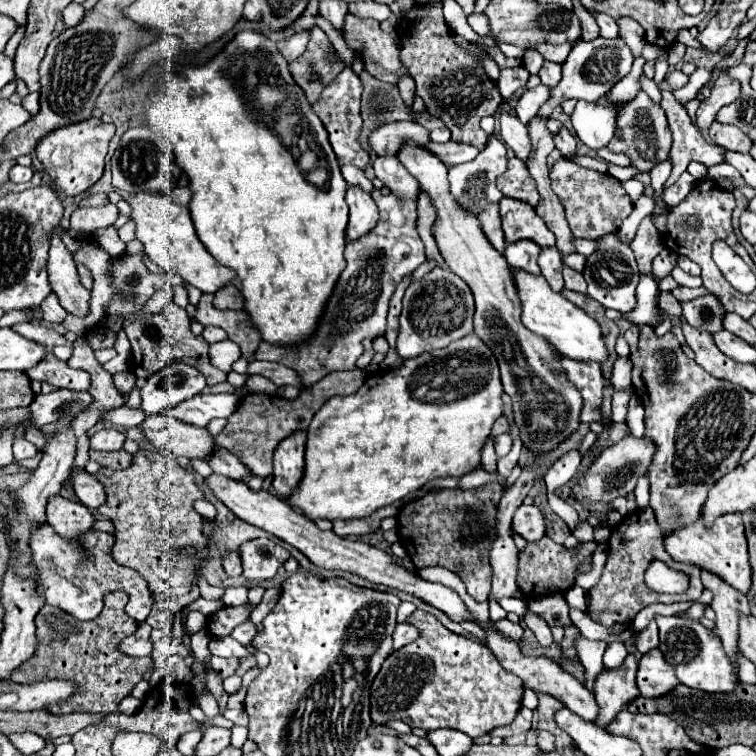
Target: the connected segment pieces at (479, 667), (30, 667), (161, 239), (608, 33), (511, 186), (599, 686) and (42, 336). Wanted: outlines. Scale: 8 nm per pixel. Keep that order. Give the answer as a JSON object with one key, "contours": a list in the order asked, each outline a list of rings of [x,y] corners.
{"contours":[[[[415,610],[406,620],[413,624],[421,635],[417,641],[401,647],[401,651],[391,653],[381,671],[377,673],[373,687],[371,687],[371,719],[373,723],[385,723],[389,719],[401,719],[407,721],[411,727],[421,727],[421,729],[457,729],[463,731],[469,737],[479,737],[489,733],[495,727],[509,725],[517,711],[521,709],[521,699],[523,699],[523,683],[517,679],[513,673],[507,673],[499,663],[497,657],[489,651],[489,647],[451,633],[437,621],[433,615],[429,615],[422,610]]],[[[113,591],[105,597],[105,607],[101,615],[93,621],[73,619],[69,613],[43,605],[35,617],[37,625],[37,653],[21,665],[11,681],[25,685],[33,681],[47,679],[65,679],[73,681],[77,691],[65,703],[51,704],[47,707],[53,715],[73,713],[73,711],[91,711],[91,713],[117,713],[119,703],[131,693],[131,689],[143,679],[143,673],[151,669],[151,657],[127,657],[117,645],[121,639],[133,635],[137,631],[137,621],[125,613],[127,595],[123,591]]],[[[139,191],[131,195],[127,203],[131,205],[131,219],[137,225],[135,235],[143,243],[145,255],[165,272],[171,271],[183,277],[187,283],[206,294],[214,294],[235,277],[235,271],[217,263],[205,245],[197,239],[189,207],[181,207],[173,203],[169,195],[157,191]]],[[[595,13],[595,21],[599,23],[601,27],[601,37],[611,37],[611,39],[617,39],[619,37],[619,27],[617,23],[609,17],[609,15],[601,15],[601,13]]],[[[511,157],[507,163],[507,171],[497,177],[497,189],[511,199],[529,203],[531,207],[537,207],[539,193],[535,189],[533,177],[529,175],[525,163],[521,163],[517,157]]],[[[633,653],[627,655],[625,663],[619,669],[601,671],[595,681],[595,699],[599,703],[599,713],[595,723],[605,729],[605,723],[611,723],[619,711],[623,711],[631,701],[641,693],[635,683],[637,659]]],[[[29,321],[25,323],[17,323],[11,327],[13,331],[17,331],[19,335],[25,335],[25,339],[33,339],[33,343],[41,343],[47,349],[53,349],[57,345],[65,345],[65,347],[73,347],[73,341],[67,341],[63,335],[59,335],[57,331],[45,327],[45,325],[33,325]]]]}

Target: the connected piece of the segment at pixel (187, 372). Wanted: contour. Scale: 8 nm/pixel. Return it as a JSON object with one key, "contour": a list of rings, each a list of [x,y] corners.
{"contour":[[[171,363],[153,373],[141,387],[141,409],[147,415],[165,411],[185,399],[199,395],[205,387],[205,377],[187,363]]]}

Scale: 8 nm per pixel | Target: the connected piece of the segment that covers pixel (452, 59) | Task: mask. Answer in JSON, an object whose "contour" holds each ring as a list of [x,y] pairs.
{"contour":[[[435,1],[429,9],[423,5],[413,5],[399,21],[399,47],[401,61],[409,67],[411,77],[417,83],[417,95],[425,101],[427,111],[439,117],[451,131],[453,141],[463,141],[475,145],[483,151],[487,143],[487,133],[481,129],[481,119],[497,113],[497,103],[501,99],[499,89],[485,73],[481,61],[463,51],[455,39],[453,31],[443,19],[443,3]]]}

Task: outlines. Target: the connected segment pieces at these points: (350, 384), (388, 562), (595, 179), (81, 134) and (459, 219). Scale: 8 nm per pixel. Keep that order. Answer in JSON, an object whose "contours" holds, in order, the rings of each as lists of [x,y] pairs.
{"contours":[[[[361,369],[335,371],[335,373],[329,373],[327,377],[323,377],[313,387],[303,389],[301,395],[293,401],[281,399],[277,395],[259,395],[259,393],[247,395],[247,397],[241,399],[239,411],[235,411],[235,415],[229,417],[229,423],[217,435],[217,445],[225,447],[233,455],[237,455],[241,459],[241,463],[245,463],[245,467],[249,467],[253,471],[253,475],[265,479],[273,473],[273,451],[277,449],[277,445],[285,437],[293,435],[295,431],[305,431],[309,427],[313,415],[319,411],[319,407],[329,397],[355,393],[363,385],[365,377],[367,375]]],[[[215,473],[207,479],[207,485],[239,519],[243,519],[243,521],[247,521],[247,523],[251,523],[259,529],[265,529],[267,533],[279,537],[281,541],[297,547],[317,567],[333,569],[333,571],[347,571],[347,573],[363,577],[371,583],[379,583],[379,585],[387,585],[391,589],[399,589],[399,591],[409,593],[409,595],[433,605],[435,609],[443,611],[455,623],[471,621],[471,623],[477,623],[481,629],[487,629],[483,623],[473,619],[473,615],[469,613],[469,609],[465,607],[465,603],[461,601],[461,597],[453,589],[421,579],[417,573],[407,571],[393,555],[389,555],[389,553],[385,553],[385,551],[381,551],[373,545],[361,543],[361,541],[351,541],[351,539],[337,537],[333,531],[321,531],[315,523],[309,523],[309,519],[305,519],[305,515],[297,515],[297,511],[291,511],[283,499],[279,499],[279,497],[267,493],[267,491],[253,493],[247,487],[245,481],[227,479],[227,477]]],[[[559,159],[551,169],[551,189],[559,197],[567,223],[577,239],[599,239],[619,229],[619,225],[631,215],[633,203],[621,183],[611,175],[601,175],[593,169],[585,169],[569,159]]],[[[89,117],[87,121],[73,123],[69,127],[61,127],[45,135],[37,143],[37,157],[43,163],[45,171],[53,177],[55,187],[63,191],[67,197],[75,197],[101,179],[105,167],[105,155],[113,135],[115,135],[113,123],[103,123],[101,119]]],[[[411,139],[401,145],[401,149],[397,151],[397,159],[417,179],[421,191],[425,191],[431,197],[431,203],[433,203],[433,207],[437,211],[437,219],[433,223],[433,237],[437,241],[441,257],[445,259],[447,267],[455,275],[459,275],[471,287],[471,291],[473,291],[475,307],[477,307],[475,309],[475,333],[491,347],[491,351],[497,357],[497,363],[499,363],[499,369],[501,369],[503,389],[511,397],[511,401],[513,401],[513,419],[515,419],[515,425],[519,427],[521,443],[529,451],[533,451],[535,455],[553,451],[561,441],[565,441],[571,433],[575,433],[579,429],[579,415],[581,415],[581,407],[583,407],[581,393],[577,391],[577,387],[573,387],[573,383],[569,383],[567,375],[563,373],[563,367],[559,363],[561,355],[553,349],[553,345],[545,337],[535,335],[533,331],[529,331],[521,323],[521,303],[519,303],[519,295],[517,295],[513,273],[511,273],[505,257],[485,237],[485,233],[483,233],[483,229],[479,225],[477,215],[467,211],[467,209],[463,209],[457,203],[457,199],[451,195],[449,179],[447,179],[449,167],[445,163],[441,163],[441,159],[437,159],[423,145],[419,145],[419,143],[411,141]]]]}

